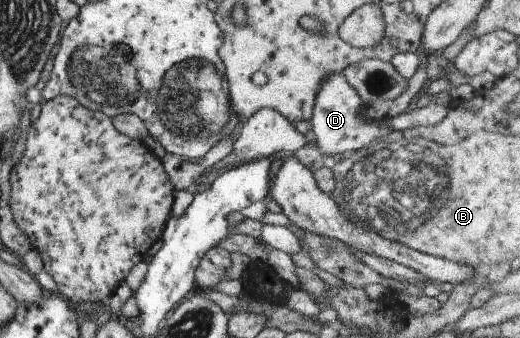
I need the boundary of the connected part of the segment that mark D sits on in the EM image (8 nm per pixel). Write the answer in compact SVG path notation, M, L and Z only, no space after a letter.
M333 73L333 75L325 75L325 79L321 81L319 89L314 99L312 107L312 116L309 121L311 123L311 135L315 139L315 145L322 156L333 157L333 155L349 155L354 150L364 148L369 143L374 143L379 137L387 135L392 129L381 123L373 123L365 121L361 117L361 99L355 90L341 73Z

